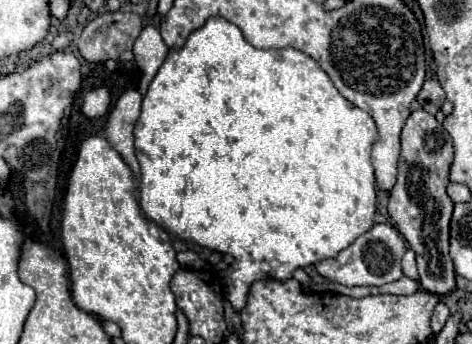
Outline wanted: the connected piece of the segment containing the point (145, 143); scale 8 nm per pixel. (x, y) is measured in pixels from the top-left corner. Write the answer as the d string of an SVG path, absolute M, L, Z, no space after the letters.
M214 16L208 18L202 28L192 32L186 44L180 50L170 50L158 74L154 76L144 102L140 120L134 126L136 138L136 158L140 162L140 178L138 182L138 203L146 214L146 218L154 220L158 226L168 228L172 234L178 234L182 240L192 240L211 251L230 254L234 261L229 272L220 274L220 282L225 299L232 302L236 310L246 306L248 290L258 280L278 280L286 282L292 278L296 268L304 268L308 264L316 264L320 260L336 258L340 250L348 248L360 234L368 232L374 224L376 214L376 180L374 168L370 162L372 144L378 138L376 124L368 112L356 108L348 102L332 84L330 76L320 68L320 64L302 50L296 48L280 48L280 50L258 50L250 42L246 42L244 34L236 24Z

